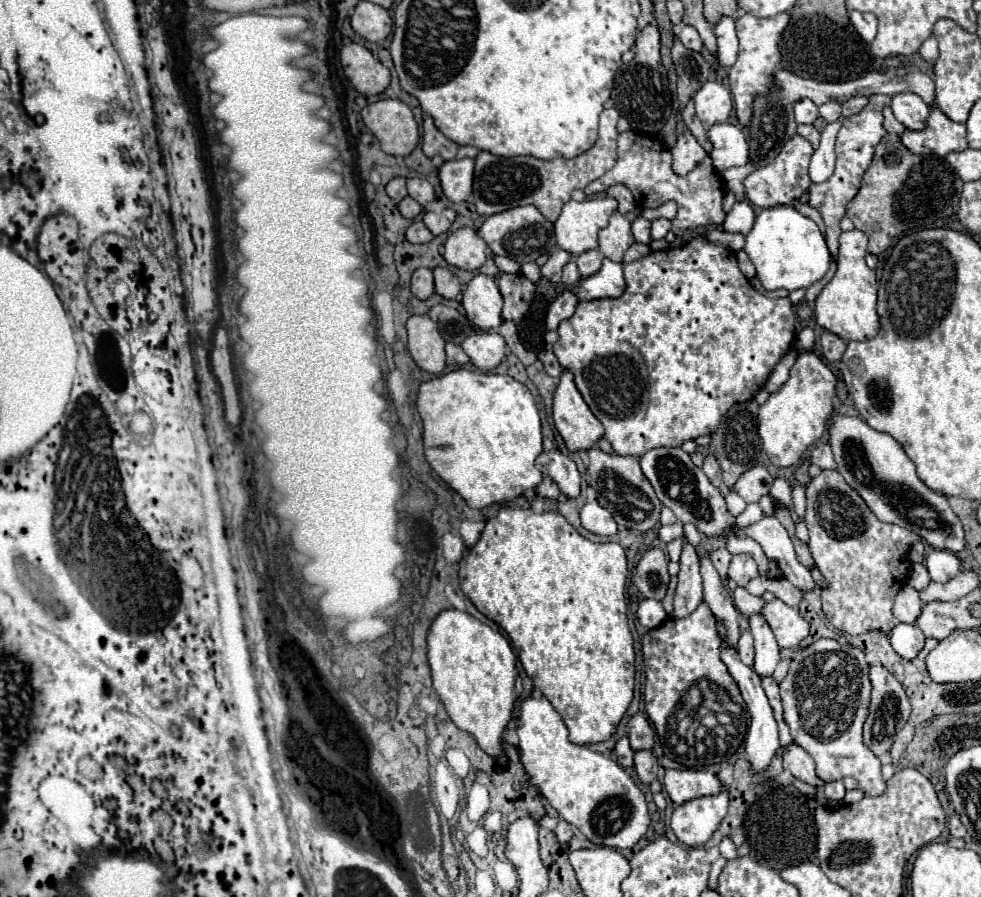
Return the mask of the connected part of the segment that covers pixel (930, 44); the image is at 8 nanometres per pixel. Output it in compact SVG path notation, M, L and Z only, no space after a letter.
M934 37L926 39L926 41L920 45L920 51L918 51L918 53L920 53L922 59L926 59L926 61L936 61L936 59L938 59L938 43L936 43L936 39L934 39Z

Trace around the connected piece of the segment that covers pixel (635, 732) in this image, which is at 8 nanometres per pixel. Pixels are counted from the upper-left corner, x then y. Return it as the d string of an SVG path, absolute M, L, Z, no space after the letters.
M636 713L630 717L628 721L628 739L630 739L630 747L634 751L640 751L640 749L652 749L654 745L654 729L650 725L650 721L646 719L644 713Z

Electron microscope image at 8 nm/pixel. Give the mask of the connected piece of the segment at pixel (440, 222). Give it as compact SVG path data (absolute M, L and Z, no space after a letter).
M444 209L440 213L436 213L436 211L424 213L424 223L434 235L446 233L450 229L450 225L454 223L454 219L456 219L456 211L452 211L452 209Z

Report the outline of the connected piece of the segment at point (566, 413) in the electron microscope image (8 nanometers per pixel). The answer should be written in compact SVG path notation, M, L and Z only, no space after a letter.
M562 371L554 393L554 425L570 451L590 449L602 435L602 423L584 403L570 371Z

